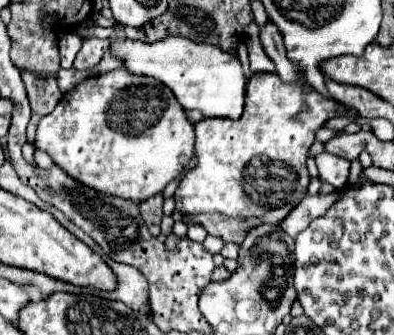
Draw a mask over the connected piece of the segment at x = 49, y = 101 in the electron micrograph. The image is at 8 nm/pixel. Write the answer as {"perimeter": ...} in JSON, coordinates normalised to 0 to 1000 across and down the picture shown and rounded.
{"perimeter":[[[53,212],[53,224],[79,301],[79,361],[69,379],[69,421],[89,421],[89,385],[99,355],[140,325],[160,278],[150,272],[145,236],[135,224],[94,224],[79,212]]]}

